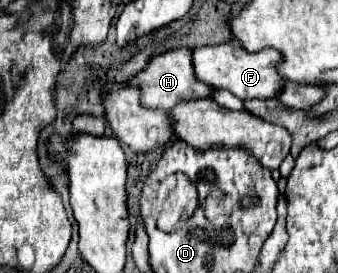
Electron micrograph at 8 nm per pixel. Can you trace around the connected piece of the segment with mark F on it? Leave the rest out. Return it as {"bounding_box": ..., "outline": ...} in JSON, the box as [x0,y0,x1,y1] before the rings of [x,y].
{"bounding_box":[194,41,286,101],"outline":[[[236,41],[216,45],[216,47],[200,47],[194,49],[194,73],[196,79],[202,83],[216,87],[216,89],[226,89],[240,97],[242,101],[250,99],[276,99],[286,83],[286,79],[280,75],[278,65],[282,63],[282,55],[278,51],[266,49],[258,53],[244,51]]]}

